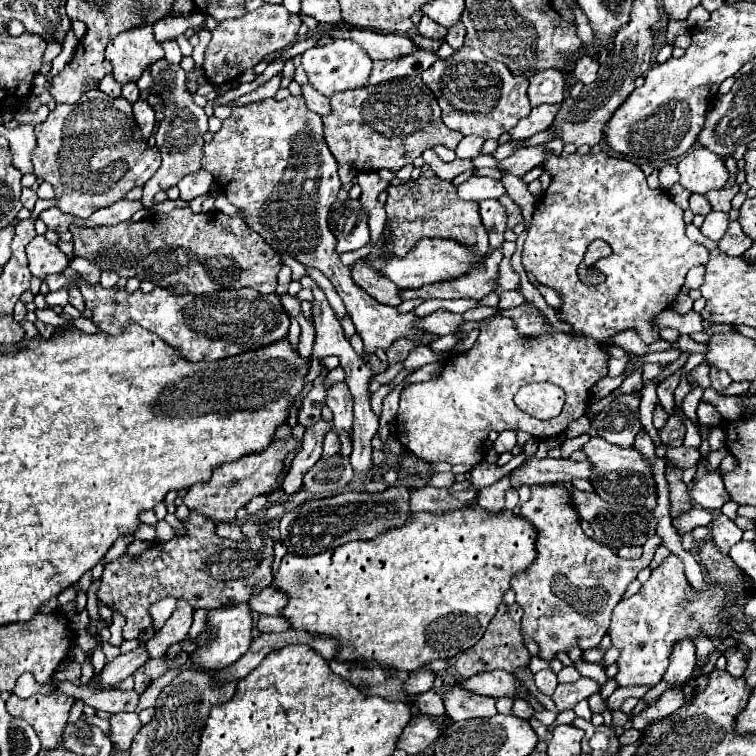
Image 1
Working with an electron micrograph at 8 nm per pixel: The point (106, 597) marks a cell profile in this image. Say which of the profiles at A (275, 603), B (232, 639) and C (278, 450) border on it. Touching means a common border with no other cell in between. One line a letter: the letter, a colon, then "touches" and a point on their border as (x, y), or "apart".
A: touches (258, 591)
B: touches (228, 606)
C: touches (204, 515)

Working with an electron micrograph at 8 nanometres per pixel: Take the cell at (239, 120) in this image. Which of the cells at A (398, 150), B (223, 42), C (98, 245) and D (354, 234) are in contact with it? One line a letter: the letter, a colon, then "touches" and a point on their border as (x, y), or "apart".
A: touches (327, 144)
B: apart
C: touches (259, 236)
D: touches (331, 230)

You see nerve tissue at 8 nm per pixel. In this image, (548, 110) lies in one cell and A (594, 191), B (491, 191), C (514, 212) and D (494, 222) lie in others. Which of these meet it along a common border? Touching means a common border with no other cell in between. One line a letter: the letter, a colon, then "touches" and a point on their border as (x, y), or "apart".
A: apart
B: apart
C: apart
D: apart

